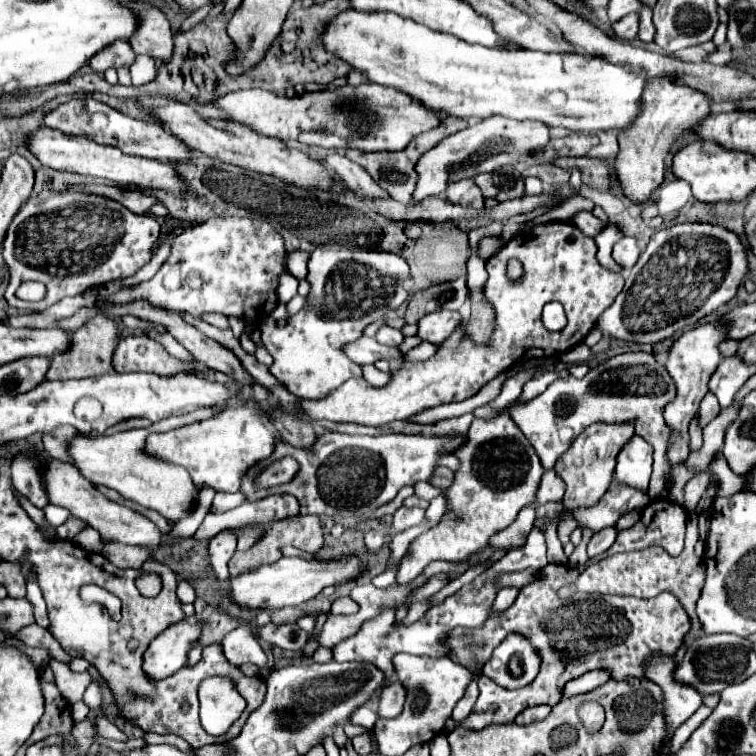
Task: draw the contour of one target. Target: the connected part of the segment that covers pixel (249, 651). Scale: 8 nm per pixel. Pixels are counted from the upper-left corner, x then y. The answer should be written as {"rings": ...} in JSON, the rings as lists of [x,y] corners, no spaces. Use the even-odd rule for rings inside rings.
{"rings":[[[262,610],[257,614],[255,620],[251,621],[247,627],[237,627],[235,631],[227,633],[221,647],[225,657],[233,663],[240,666],[244,663],[255,663],[261,671],[261,675],[267,675],[269,667],[267,667],[267,655],[263,653],[263,649],[257,643],[255,637],[255,629],[266,625],[271,621],[270,614]]]}

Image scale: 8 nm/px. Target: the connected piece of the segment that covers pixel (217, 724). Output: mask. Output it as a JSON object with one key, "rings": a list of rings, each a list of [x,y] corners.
{"rings":[[[207,677],[199,687],[201,725],[211,735],[223,735],[243,713],[245,699],[227,677]]]}

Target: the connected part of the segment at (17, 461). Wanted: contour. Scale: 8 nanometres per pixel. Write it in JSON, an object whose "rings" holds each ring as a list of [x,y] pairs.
{"rings":[[[19,455],[11,463],[11,479],[13,487],[23,493],[35,507],[47,505],[47,495],[41,485],[41,473],[39,473],[39,461],[35,457]]]}

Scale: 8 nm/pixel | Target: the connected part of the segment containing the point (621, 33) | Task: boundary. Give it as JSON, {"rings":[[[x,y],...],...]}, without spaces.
{"rings":[[[639,13],[627,15],[621,21],[617,21],[613,25],[613,31],[617,37],[621,37],[623,41],[635,41],[637,33],[639,33]]]}

